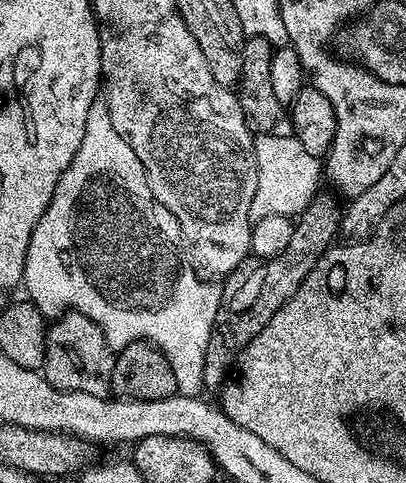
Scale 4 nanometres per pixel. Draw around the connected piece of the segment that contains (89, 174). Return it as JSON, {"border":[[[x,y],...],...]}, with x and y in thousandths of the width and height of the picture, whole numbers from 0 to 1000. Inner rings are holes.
{"border":[[[241,207],[224,215],[224,232],[214,232],[214,265],[204,273],[204,298],[195,298],[195,315],[185,315],[185,327],[175,331],[175,340],[165,340],[165,352],[155,356],[155,364],[145,364],[145,381],[126,406],[126,422],[116,422],[116,439],[106,439],[96,464],[86,464],[86,480],[76,480],[76,505],[67,513],[67,538],[62,540],[57,600],[71,607],[64,609],[69,623],[96,636],[101,648],[113,654],[140,654],[153,646],[190,642],[204,654],[222,658],[249,681],[271,725],[281,729],[313,720],[313,712],[325,708],[372,708],[379,716],[389,716],[411,737],[421,754],[421,770],[431,770],[436,814],[463,824],[490,824],[498,822],[505,807],[500,743],[510,737],[510,704],[520,704],[520,679],[539,646],[544,592],[515,580],[498,580],[488,561],[463,540],[446,542],[446,526],[451,534],[448,501],[446,474],[431,447],[421,447],[421,439],[411,439],[411,431],[401,431],[401,422],[382,414],[352,340],[342,340],[333,315],[323,315],[323,298],[313,298],[313,290],[303,290],[303,282],[283,273],[283,257],[273,257],[273,232],[259,209]]]}

